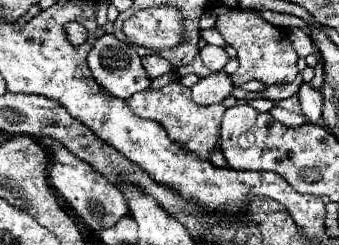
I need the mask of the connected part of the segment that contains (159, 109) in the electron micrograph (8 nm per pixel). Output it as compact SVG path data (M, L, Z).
M179 80L167 84L159 90L137 92L127 100L127 106L133 110L133 114L161 124L171 140L181 144L187 152L195 154L199 160L209 160L211 154L215 150L219 150L219 146L221 146L219 128L221 128L221 118L225 114L225 106L223 104L197 106L191 100L191 90L187 86L183 86Z

